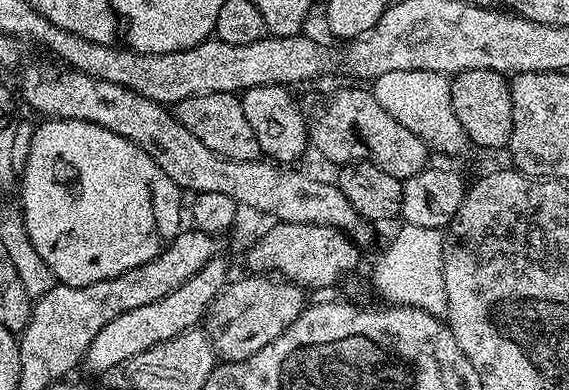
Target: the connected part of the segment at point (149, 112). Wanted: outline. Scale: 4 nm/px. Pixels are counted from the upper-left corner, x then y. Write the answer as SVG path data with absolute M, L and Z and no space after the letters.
M32 65L20 77L18 93L23 104L25 101L30 108L44 113L40 115L45 118L90 121L130 139L139 149L146 151L146 155L150 155L181 190L192 189L193 194L222 191L222 195L230 195L237 206L244 208L245 205L248 209L269 213L277 222L329 225L347 233L361 247L371 243L373 226L361 217L350 199L342 195L340 186L331 180L319 181L308 173L299 173L296 167L281 167L267 159L235 161L218 155L218 151L210 151L198 135L190 135L171 108L146 99L133 89L94 79L71 67L62 68L60 73L61 66L56 65Z

